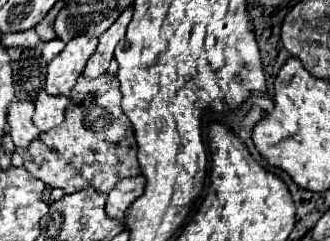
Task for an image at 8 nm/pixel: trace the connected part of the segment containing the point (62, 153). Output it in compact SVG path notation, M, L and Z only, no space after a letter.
M81 74L77 78L75 88L71 90L71 104L65 110L65 122L49 132L39 134L39 138L33 140L29 148L23 152L23 160L25 160L25 168L35 178L43 180L51 188L63 188L67 194L83 186L93 186L97 192L111 192L121 178L141 174L137 152L139 148L133 126L129 124L129 118L121 108L121 92L119 92L117 76L101 74L97 78L87 78Z

